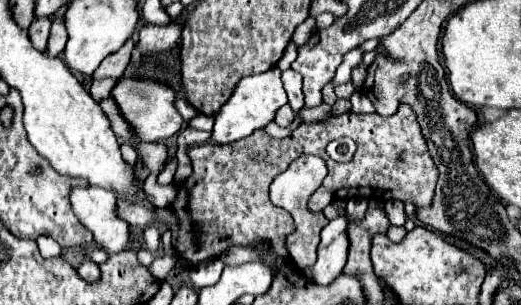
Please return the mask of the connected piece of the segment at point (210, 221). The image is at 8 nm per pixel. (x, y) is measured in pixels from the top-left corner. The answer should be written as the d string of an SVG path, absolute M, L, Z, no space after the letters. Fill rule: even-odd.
M400 104L400 110L388 118L380 114L354 114L332 116L316 124L300 124L286 138L270 138L264 130L256 130L252 136L232 142L228 146L194 146L188 150L192 160L192 174L180 184L176 200L170 204L178 214L178 226L172 230L172 244L180 258L188 266L196 266L204 260L218 258L226 248L234 244L252 244L256 240L270 240L272 250L278 256L286 256L284 238L294 230L294 222L288 210L274 206L268 200L268 188L272 178L288 168L288 164L300 154L320 156L328 166L328 176L322 186L310 196L308 208L312 212L324 210L332 200L402 200L414 206L430 206L436 188L436 166L428 154L416 114L408 104ZM350 136L356 142L356 154L350 162L338 164L326 154L328 142ZM404 156L402 162L396 162ZM186 218L190 218L200 234L186 234Z

